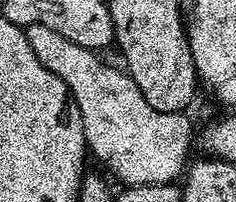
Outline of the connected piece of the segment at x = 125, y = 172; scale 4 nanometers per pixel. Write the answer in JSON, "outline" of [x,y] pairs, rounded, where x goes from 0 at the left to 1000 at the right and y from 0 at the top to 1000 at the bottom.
{"outline":[[[119,124],[106,158],[140,272],[157,272],[174,317],[208,332],[208,351],[225,351],[225,371],[275,411],[288,460],[326,510],[381,772],[398,792],[407,777],[475,881],[487,871],[496,891],[521,896],[504,906],[525,921],[720,916],[780,871],[797,812],[792,752],[809,738],[809,599],[788,554],[686,559],[665,550],[665,530],[631,530],[631,490],[614,490],[597,431],[581,431],[551,361],[449,322],[407,248],[326,233],[326,213],[275,193],[275,173],[242,173],[242,153],[208,153],[208,134]]]}

